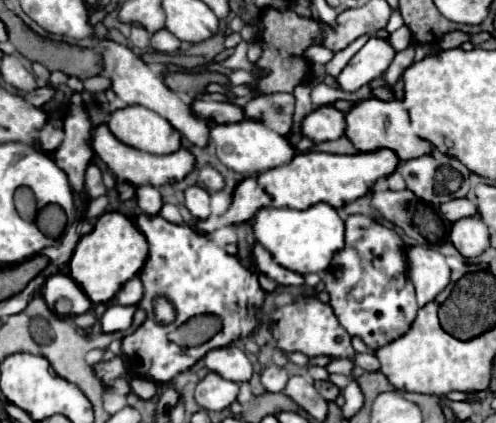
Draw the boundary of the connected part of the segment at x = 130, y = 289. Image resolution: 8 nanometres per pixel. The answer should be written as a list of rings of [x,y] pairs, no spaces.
[[[133,276],[123,288],[117,292],[117,302],[123,306],[137,306],[143,298],[143,284],[137,276]]]

